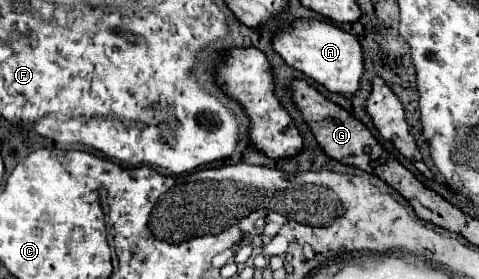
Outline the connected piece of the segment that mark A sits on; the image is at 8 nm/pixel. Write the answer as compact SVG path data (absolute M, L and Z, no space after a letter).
M315 19L295 21L287 31L273 37L273 49L285 59L287 65L305 73L309 79L317 81L331 93L351 97L361 89L361 77L365 71L363 49L351 33L331 23Z

